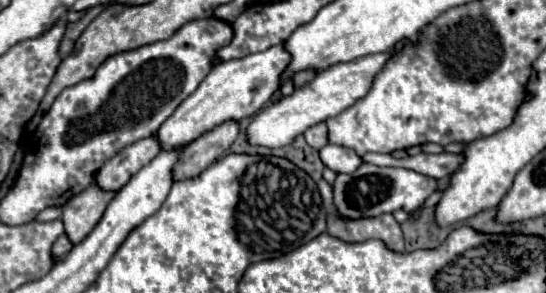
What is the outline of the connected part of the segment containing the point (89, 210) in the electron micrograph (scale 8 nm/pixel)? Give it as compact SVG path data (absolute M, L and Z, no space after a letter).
M90 187L64 205L62 223L64 233L68 235L72 245L78 245L98 225L104 209L112 199L114 193L104 193L98 187Z

